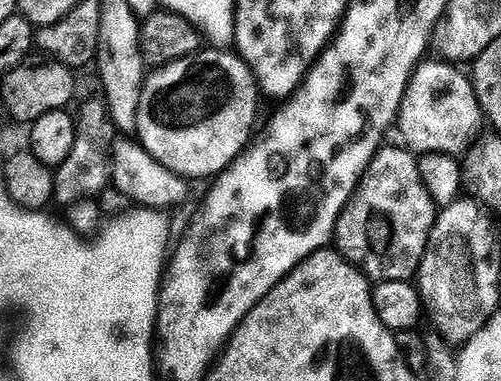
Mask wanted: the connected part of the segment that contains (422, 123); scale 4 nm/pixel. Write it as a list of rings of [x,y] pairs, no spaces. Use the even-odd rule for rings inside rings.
[[[425,60],[414,69],[399,113],[400,143],[414,155],[437,152],[461,156],[472,144],[477,126],[484,121],[473,81],[454,63]]]

